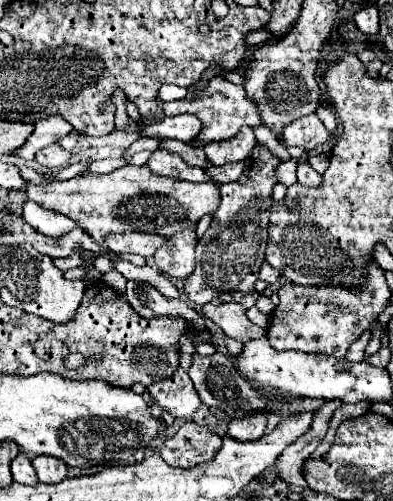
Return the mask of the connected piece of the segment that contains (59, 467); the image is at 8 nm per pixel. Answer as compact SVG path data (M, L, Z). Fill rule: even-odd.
M34 457L32 465L42 483L60 483L66 479L66 463L56 457Z

